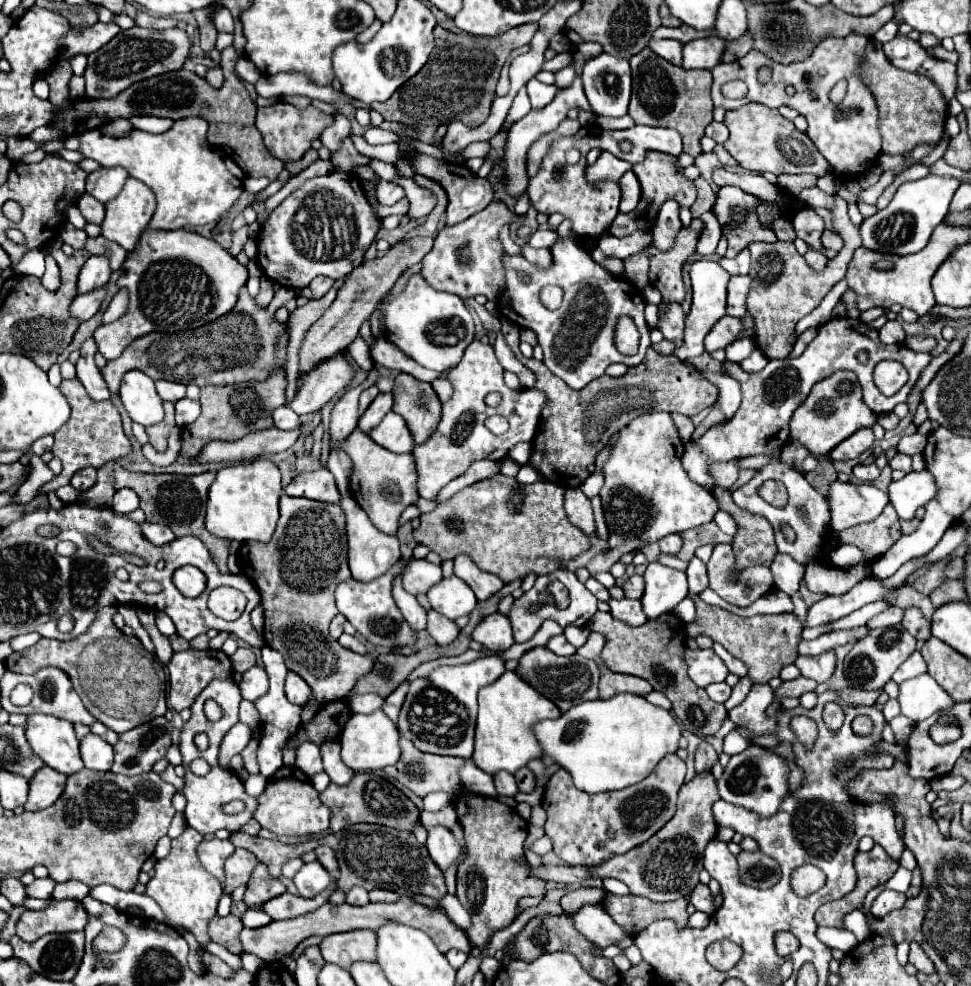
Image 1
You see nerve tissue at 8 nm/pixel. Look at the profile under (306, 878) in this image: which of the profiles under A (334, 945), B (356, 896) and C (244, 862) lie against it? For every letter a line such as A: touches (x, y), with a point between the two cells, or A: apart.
A: apart
B: apart
C: apart

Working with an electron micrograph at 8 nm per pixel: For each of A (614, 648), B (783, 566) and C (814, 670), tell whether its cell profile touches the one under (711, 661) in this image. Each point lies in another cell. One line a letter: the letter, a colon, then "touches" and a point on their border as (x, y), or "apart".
A: touches (688, 673)
B: apart
C: apart

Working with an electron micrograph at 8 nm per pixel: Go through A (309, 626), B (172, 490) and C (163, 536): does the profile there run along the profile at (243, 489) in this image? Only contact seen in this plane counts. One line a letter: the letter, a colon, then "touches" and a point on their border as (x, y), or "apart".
A: touches (274, 529)
B: touches (205, 513)
C: apart

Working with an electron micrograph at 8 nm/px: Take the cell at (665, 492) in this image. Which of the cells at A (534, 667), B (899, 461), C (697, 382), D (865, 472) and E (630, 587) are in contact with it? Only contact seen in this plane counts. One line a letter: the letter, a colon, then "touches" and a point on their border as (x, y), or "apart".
A: apart
B: apart
C: touches (644, 414)
D: apart
E: apart

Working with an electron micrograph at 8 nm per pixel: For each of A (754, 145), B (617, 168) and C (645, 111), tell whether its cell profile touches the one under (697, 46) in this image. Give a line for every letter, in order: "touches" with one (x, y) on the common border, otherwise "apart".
A: apart
B: apart
C: touches (695, 69)

